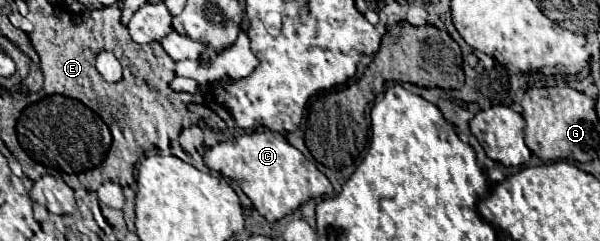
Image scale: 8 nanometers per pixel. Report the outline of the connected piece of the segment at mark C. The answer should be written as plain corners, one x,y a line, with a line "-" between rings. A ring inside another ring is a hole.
269,129
243,133
235,141
217,143
215,147
205,151
203,161
209,169
229,179
235,179
241,185
243,193
251,199
253,207
267,221
283,219
309,199
333,195
331,181
315,167
315,163
309,161
291,143
287,143
282,133
272,132

